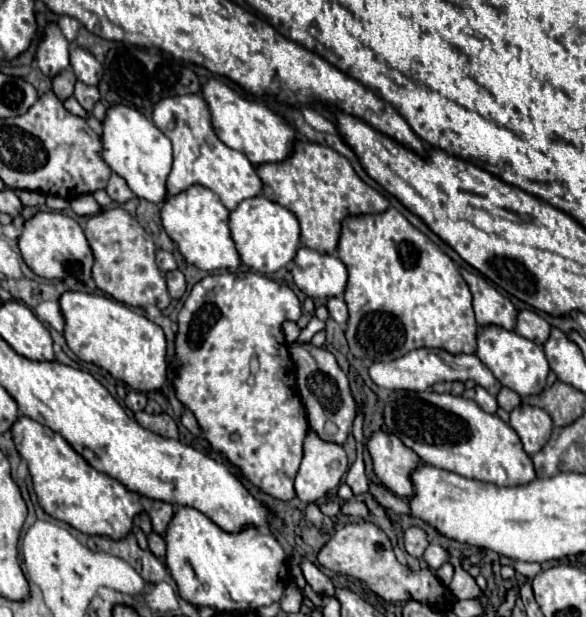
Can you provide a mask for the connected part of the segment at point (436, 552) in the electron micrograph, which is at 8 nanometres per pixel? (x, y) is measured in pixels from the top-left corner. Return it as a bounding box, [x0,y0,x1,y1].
[424,544,448,570]

